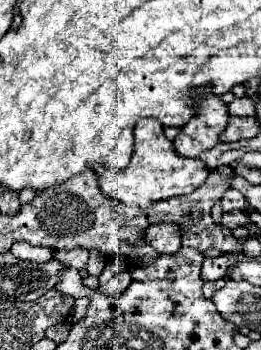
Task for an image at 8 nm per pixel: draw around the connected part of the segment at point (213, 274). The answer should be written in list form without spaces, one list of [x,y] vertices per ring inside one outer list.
[[[219,256],[219,258],[205,258],[203,268],[201,268],[201,278],[205,282],[217,282],[223,280],[229,272],[229,260],[227,256]]]

